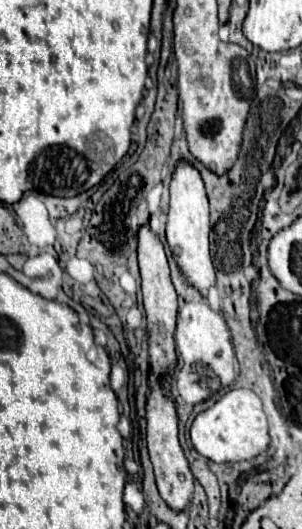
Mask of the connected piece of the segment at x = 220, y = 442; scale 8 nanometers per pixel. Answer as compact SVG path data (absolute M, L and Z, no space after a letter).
M233 388L225 392L213 406L197 414L191 426L191 442L201 456L219 464L255 458L269 444L261 398L249 388Z

